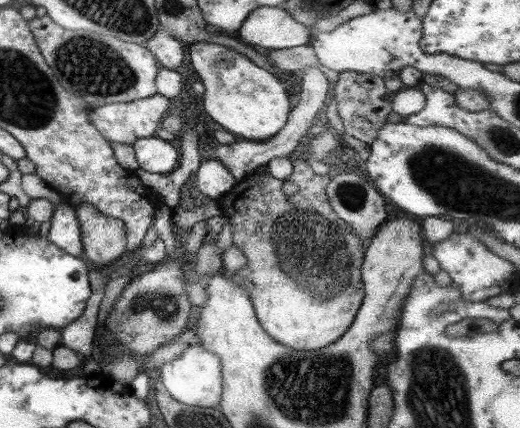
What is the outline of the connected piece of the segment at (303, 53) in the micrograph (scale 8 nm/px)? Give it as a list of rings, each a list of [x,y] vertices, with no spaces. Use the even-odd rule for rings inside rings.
[[[308,44],[282,50],[267,50],[264,58],[274,68],[273,70],[299,74],[305,66],[315,66],[323,73],[327,82],[335,84],[339,79],[338,73],[327,70],[327,67],[319,63],[319,59],[315,57],[312,47]]]

